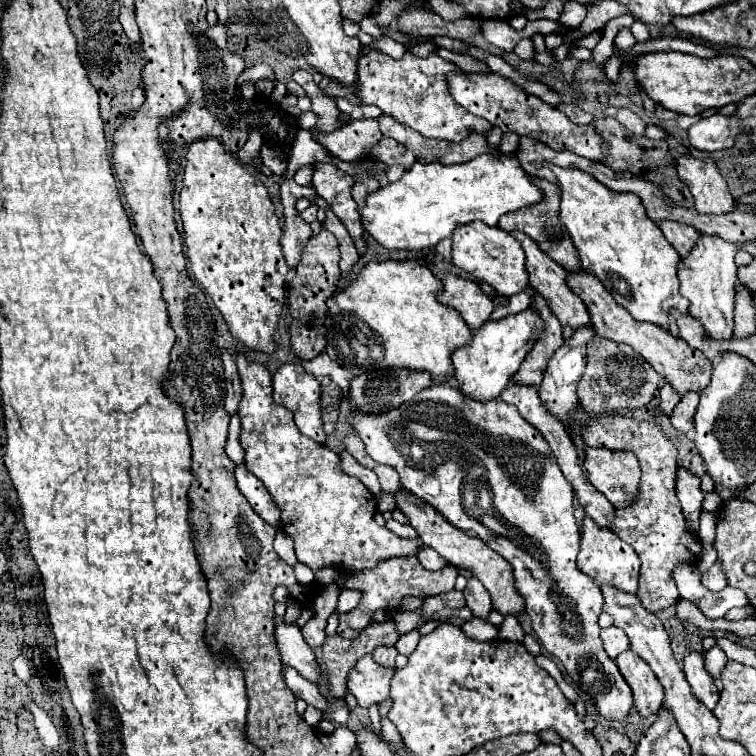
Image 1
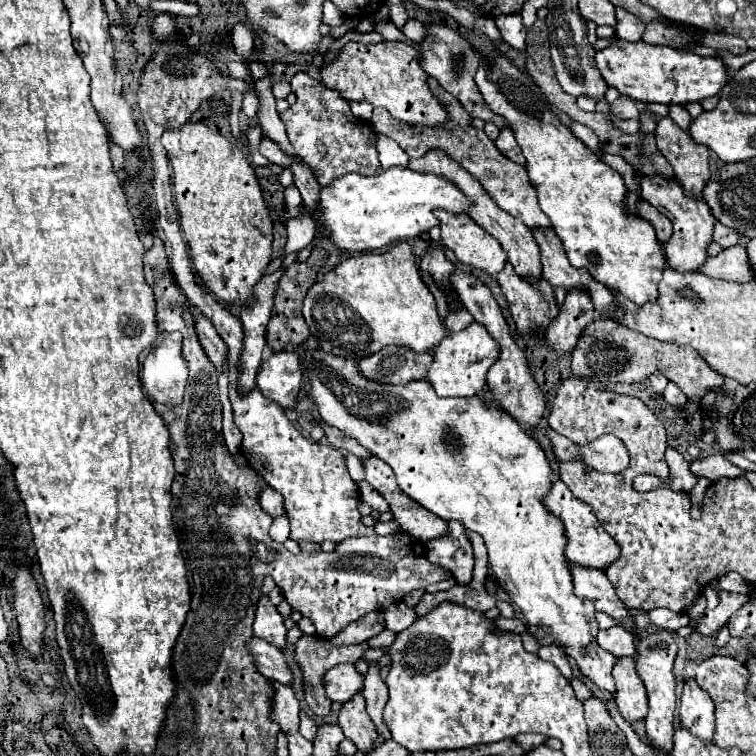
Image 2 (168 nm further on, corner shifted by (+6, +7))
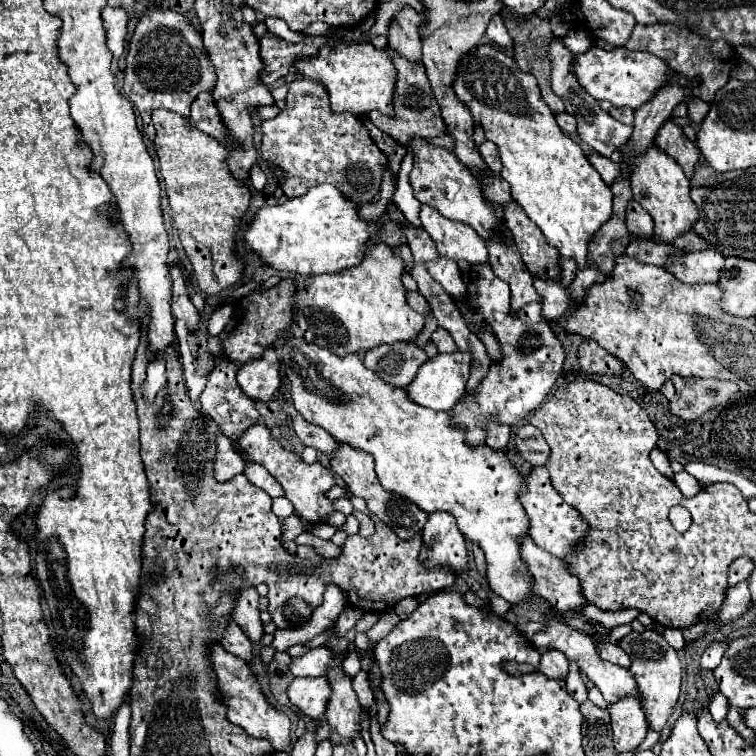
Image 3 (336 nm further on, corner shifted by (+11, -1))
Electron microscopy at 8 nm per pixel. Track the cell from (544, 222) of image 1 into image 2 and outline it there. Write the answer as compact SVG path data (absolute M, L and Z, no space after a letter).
M429 77L429 87L433 89L435 97L439 97L447 105L449 121L445 125L441 125L441 127L411 127L411 125L405 125L403 121L389 117L389 113L385 113L385 109L373 109L373 117L371 117L373 131L379 133L379 135L387 135L389 139L397 141L411 159L425 157L425 153L431 151L431 149L445 151L449 159L459 163L463 169L467 169L473 177L477 177L481 181L481 185L495 199L499 209L503 209L505 213L521 219L529 229L551 229L549 219L539 209L537 189L533 189L533 185L529 185L529 175L527 175L525 167L505 159L505 155L499 153L499 149L485 135L485 131L475 129L471 125L473 119L469 117L465 107L455 97L451 97L443 87L439 87L439 83L433 77Z

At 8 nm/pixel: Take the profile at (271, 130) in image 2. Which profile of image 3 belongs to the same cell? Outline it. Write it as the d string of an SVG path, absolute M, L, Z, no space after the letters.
M266 33L260 39L260 55L264 59L262 81L266 85L272 85L282 75L294 73L296 71L294 63L300 57L316 55L320 45L324 45L324 43L326 43L324 37L306 37L300 43L288 43L288 41L280 39L280 37L274 37L274 35Z

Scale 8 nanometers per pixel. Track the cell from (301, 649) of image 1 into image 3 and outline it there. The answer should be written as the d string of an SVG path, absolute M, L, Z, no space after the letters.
M254 587L240 589L240 593L236 595L232 619L240 625L240 629L244 629L250 641L256 641L256 643L260 641L264 631L260 621L260 609L258 609L258 591Z

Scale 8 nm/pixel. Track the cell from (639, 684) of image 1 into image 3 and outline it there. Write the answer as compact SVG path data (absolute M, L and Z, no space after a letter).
M624 697L608 709L612 717L612 737L616 753L636 751L636 747L644 741L648 723L642 711L642 705L634 697Z

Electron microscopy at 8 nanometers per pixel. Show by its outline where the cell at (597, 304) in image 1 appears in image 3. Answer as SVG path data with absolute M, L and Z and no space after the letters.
M510 201L504 209L504 217L528 271L536 277L548 275L550 279L560 279L560 253L556 253L556 249L552 249L552 245L544 241L544 235L540 233L538 225L528 221L524 209Z

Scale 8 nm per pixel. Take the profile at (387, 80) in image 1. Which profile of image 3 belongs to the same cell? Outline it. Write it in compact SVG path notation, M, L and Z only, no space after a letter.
M338 43L324 45L318 55L304 57L298 61L296 69L310 81L320 81L330 95L330 107L336 113L370 113L372 109L392 115L392 95L396 69L390 63L390 57L384 49L374 49L370 43Z

